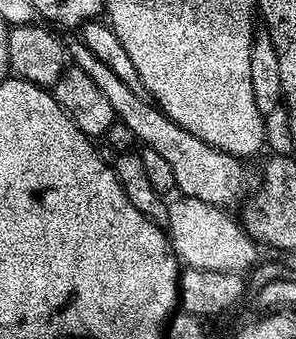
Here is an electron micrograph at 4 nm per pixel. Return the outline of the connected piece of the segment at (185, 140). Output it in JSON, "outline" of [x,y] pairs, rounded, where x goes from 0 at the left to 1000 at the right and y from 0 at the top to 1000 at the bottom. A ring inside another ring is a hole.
{"outline":[[[233,124],[223,162],[240,195],[277,204],[277,215],[291,215],[291,227],[307,227],[318,251],[345,263],[358,298],[372,298],[372,322],[385,322],[402,363],[426,369],[426,381],[453,392],[459,422],[520,440],[520,451],[537,451],[574,484],[574,501],[588,510],[595,563],[611,578],[669,584],[672,593],[753,617],[780,614],[780,599],[807,602],[828,584],[841,560],[838,516],[811,484],[821,478],[801,460],[723,440],[723,428],[696,428],[696,416],[655,404],[655,392],[628,392],[628,381],[574,357],[574,345],[561,345],[561,333],[544,327],[510,289],[449,274],[419,248],[412,227],[389,221],[372,206],[372,192],[358,192],[358,180],[331,180],[331,168],[318,168],[318,156],[304,156],[304,145],[291,145],[284,127]]]}

